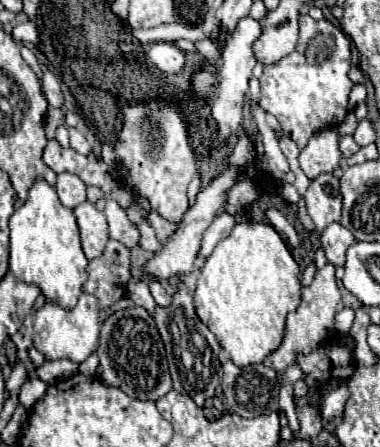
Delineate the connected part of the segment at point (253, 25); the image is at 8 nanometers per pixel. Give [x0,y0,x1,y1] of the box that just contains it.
[212,16,262,142]

